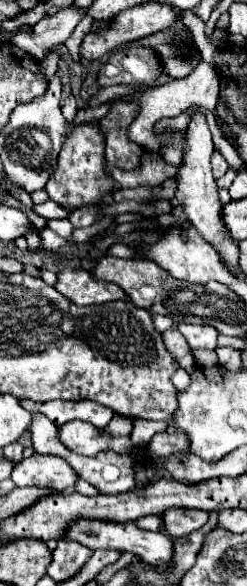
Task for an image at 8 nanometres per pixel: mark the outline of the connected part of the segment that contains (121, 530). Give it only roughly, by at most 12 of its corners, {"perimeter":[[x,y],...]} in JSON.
{"perimeter":[[81,519],[67,537],[93,551],[133,551],[153,567],[173,563],[173,539],[135,523]]}

